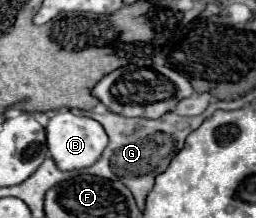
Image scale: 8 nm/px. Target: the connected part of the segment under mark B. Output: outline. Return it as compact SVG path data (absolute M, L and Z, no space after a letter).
M72 110L54 112L46 126L46 132L48 132L48 150L60 170L88 168L102 156L102 150L108 146L108 136L104 132L104 126L92 118L72 114Z

